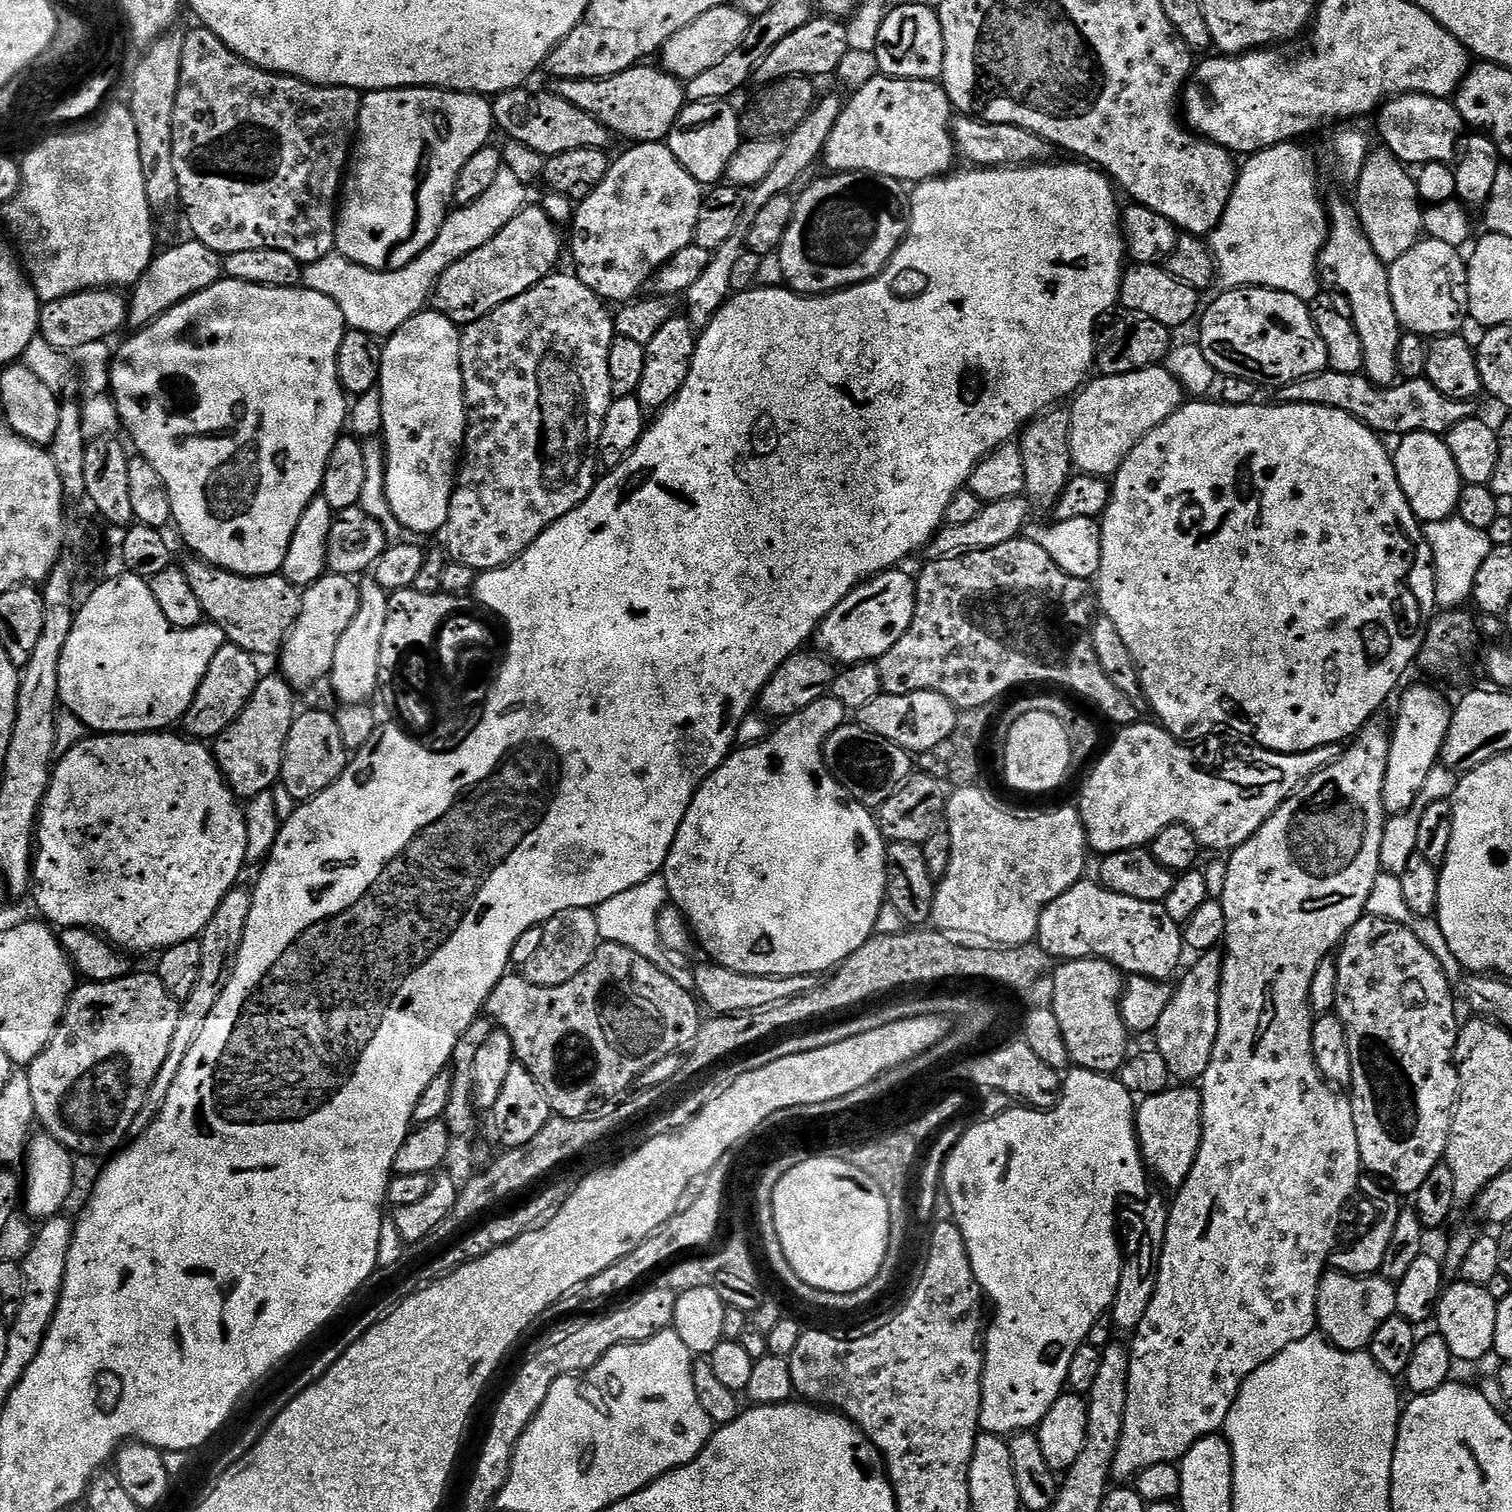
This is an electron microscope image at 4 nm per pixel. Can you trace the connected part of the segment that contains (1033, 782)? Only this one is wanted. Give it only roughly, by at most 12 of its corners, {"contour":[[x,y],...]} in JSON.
{"contour":[[1036,712],[1011,721],[1004,780],[1052,792],[1073,767],[1067,726]]}

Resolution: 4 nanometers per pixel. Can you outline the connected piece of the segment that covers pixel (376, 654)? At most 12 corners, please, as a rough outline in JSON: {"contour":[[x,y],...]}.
{"contour":[[370,574],[334,650],[341,705],[369,703],[379,686],[390,593]]}

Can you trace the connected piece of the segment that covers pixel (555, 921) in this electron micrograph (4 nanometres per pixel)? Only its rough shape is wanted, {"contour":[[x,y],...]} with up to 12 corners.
{"contour":[[590,908],[562,910],[543,925],[522,975],[562,986],[602,943]]}

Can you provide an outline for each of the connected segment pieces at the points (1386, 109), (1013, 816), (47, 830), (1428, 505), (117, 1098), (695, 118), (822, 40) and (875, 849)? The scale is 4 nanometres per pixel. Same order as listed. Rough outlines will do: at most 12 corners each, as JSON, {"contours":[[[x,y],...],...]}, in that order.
{"contours":[[[1391,97],[1376,118],[1405,166],[1452,164],[1466,132],[1451,99]],[[956,788],[931,923],[1031,944],[1085,875],[1079,811]],[[213,749],[59,757],[30,900],[125,953],[195,940],[246,867]],[[1399,437],[1398,482],[1424,524],[1455,513],[1462,481],[1447,443]],[[156,975],[81,983],[27,1065],[39,1127],[125,1143],[180,1004]],[[728,100],[688,102],[670,154],[702,186],[725,179],[742,143]],[[813,15],[782,38],[754,77],[831,77],[848,50],[847,23]],[[830,694],[700,783],[662,875],[715,963],[828,974],[888,895]]]}

